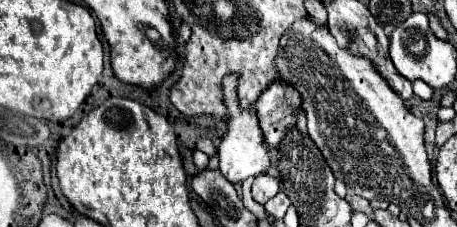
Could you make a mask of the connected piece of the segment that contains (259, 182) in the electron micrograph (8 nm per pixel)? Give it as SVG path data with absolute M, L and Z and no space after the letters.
M260 174L256 176L254 184L252 184L252 198L260 204L264 204L268 198L276 196L280 192L280 182L268 174Z

